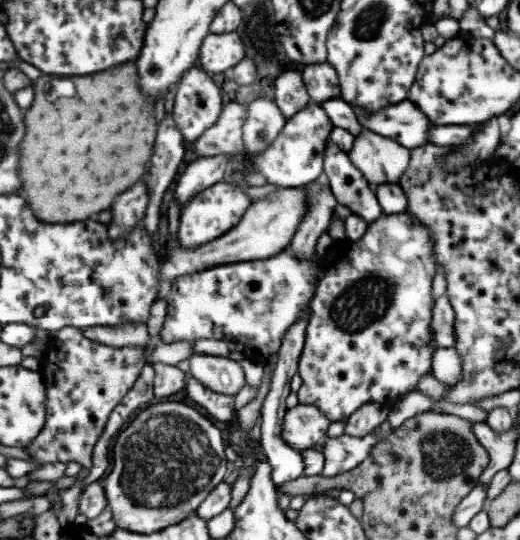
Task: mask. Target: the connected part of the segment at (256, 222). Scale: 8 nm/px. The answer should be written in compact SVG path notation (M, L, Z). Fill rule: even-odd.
M281 188L265 198L255 200L242 220L225 236L196 248L175 247L169 250L164 261L161 261L162 275L175 283L183 275L207 271L215 265L264 260L277 256L278 253L289 249L309 211L306 189Z

